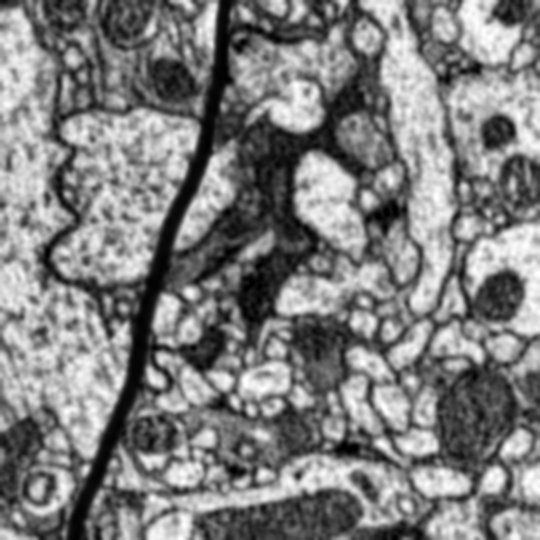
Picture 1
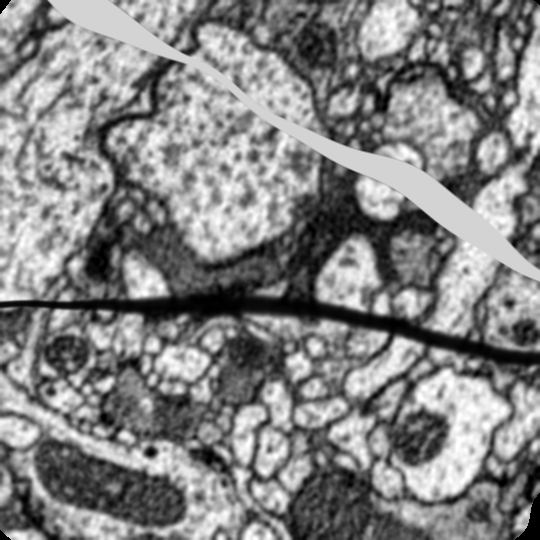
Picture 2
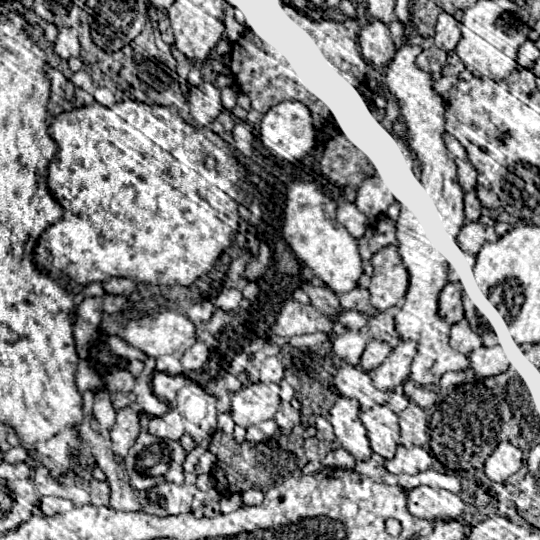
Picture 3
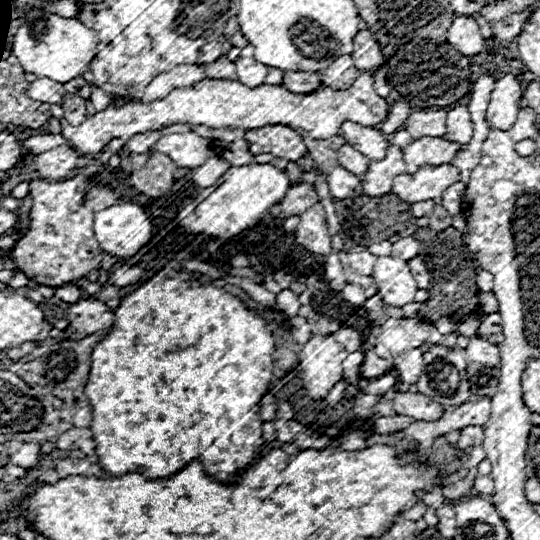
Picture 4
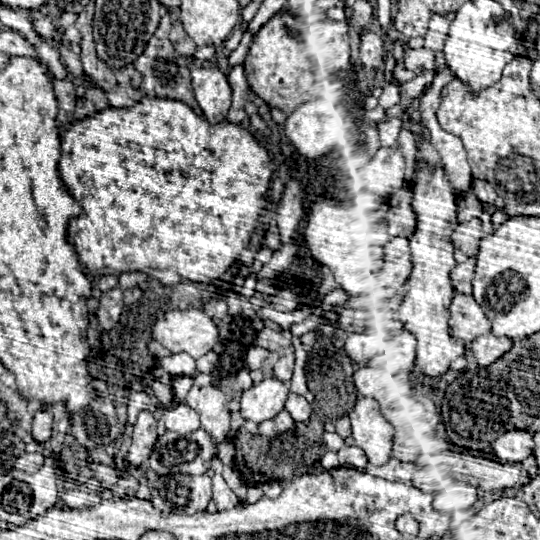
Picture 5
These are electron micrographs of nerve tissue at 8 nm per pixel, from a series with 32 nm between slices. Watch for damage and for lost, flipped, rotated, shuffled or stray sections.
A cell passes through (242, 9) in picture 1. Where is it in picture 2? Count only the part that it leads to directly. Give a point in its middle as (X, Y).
(441, 58)

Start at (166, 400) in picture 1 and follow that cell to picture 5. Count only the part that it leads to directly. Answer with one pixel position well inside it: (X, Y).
(181, 418)

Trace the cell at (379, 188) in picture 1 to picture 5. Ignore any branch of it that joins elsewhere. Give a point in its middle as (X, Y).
(386, 175)

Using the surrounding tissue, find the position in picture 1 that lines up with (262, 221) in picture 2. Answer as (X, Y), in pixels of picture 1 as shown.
(213, 201)

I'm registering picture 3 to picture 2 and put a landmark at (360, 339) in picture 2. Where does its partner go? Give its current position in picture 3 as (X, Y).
(383, 292)

